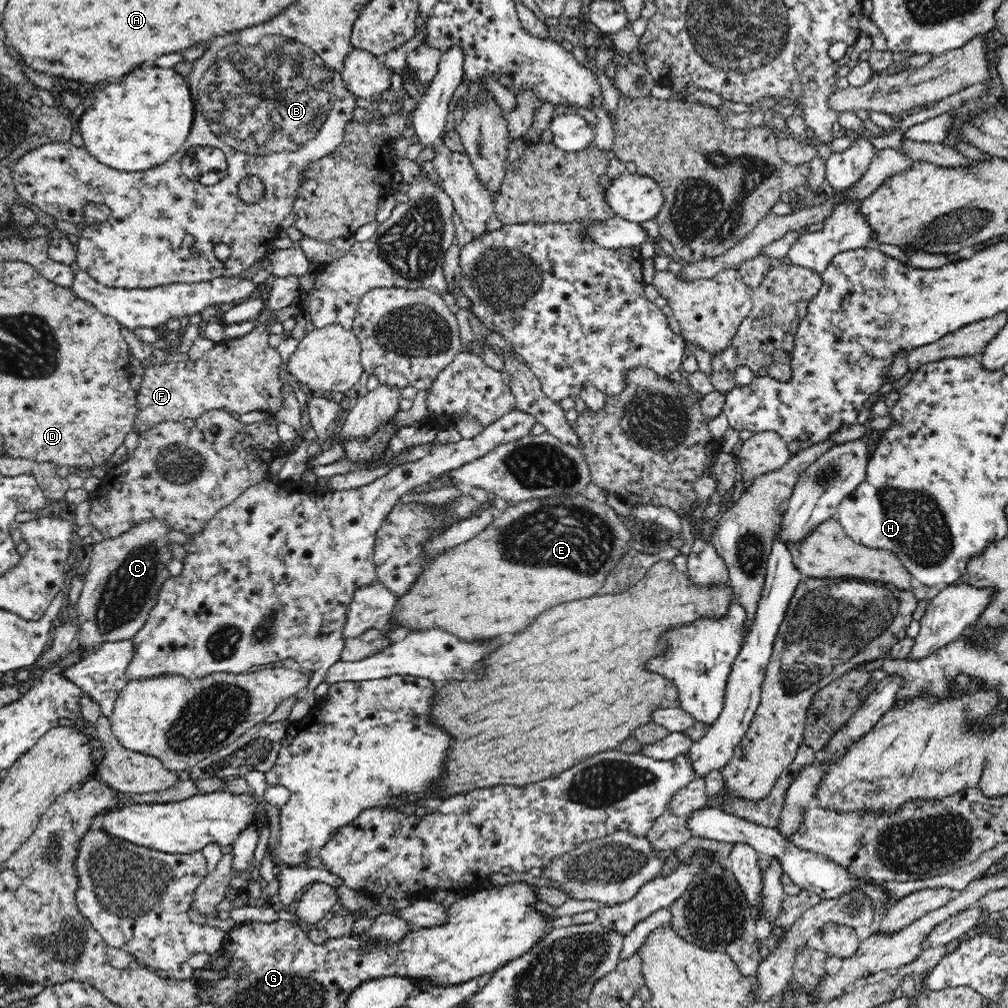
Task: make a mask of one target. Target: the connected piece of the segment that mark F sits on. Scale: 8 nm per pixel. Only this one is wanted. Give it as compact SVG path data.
M270 315L265 323L256 325L246 336L226 339L215 343L212 350L203 354L196 360L164 362L150 366L143 370L142 381L138 390L135 390L137 402L137 416L133 430L137 433L150 430L158 424L171 421L183 423L189 419L198 419L201 414L216 409L224 409L233 415L246 415L254 411L274 414L282 406L281 388L283 384L279 380L279 372L282 370L282 359L277 348L272 348L268 343L268 326L275 323L276 315Z

